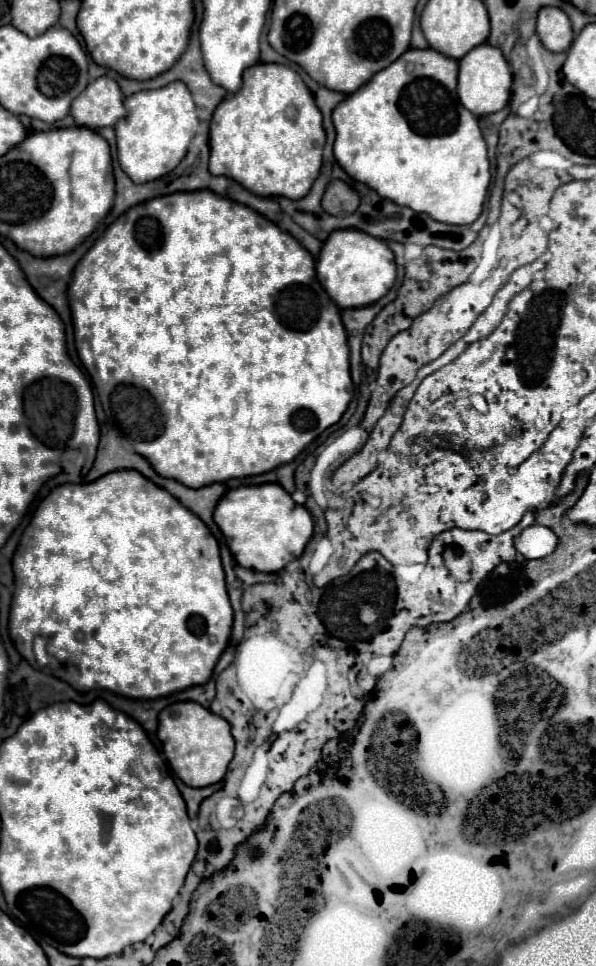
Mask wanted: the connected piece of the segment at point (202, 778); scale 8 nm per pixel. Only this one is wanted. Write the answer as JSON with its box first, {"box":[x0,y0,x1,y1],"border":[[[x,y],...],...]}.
{"box":[157,701,235,787],"border":[[[193,701],[165,707],[159,715],[157,735],[159,739],[165,739],[163,751],[173,773],[189,787],[207,787],[219,783],[235,755],[235,739],[231,735],[229,723]]]}

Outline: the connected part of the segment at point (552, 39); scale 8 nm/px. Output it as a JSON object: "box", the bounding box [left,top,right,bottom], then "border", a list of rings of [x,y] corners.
{"box":[537,7,573,51],"border":[[[543,7],[537,17],[537,35],[549,51],[567,51],[573,41],[571,21],[559,7]]]}

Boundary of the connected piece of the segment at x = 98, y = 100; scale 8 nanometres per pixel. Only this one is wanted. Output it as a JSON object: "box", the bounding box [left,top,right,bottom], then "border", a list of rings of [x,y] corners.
{"box":[71,77,127,129],"border":[[[99,77],[71,105],[71,115],[79,127],[99,129],[111,127],[127,115],[123,107],[123,93],[109,77]]]}

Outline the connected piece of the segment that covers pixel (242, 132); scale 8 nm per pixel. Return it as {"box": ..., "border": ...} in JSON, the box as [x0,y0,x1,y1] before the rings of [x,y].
{"box":[209,63,323,199],"border":[[[257,63],[243,73],[243,87],[215,109],[209,145],[213,175],[231,177],[261,197],[301,199],[321,171],[323,115],[297,71],[277,63]]]}

